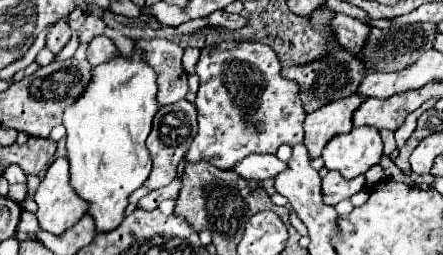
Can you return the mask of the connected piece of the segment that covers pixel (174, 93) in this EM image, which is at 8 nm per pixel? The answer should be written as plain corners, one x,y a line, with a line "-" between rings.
142,39
138,41
138,47
144,49
148,63
158,73
158,103
170,105
184,99
188,93
188,75
182,67
184,49
168,39

